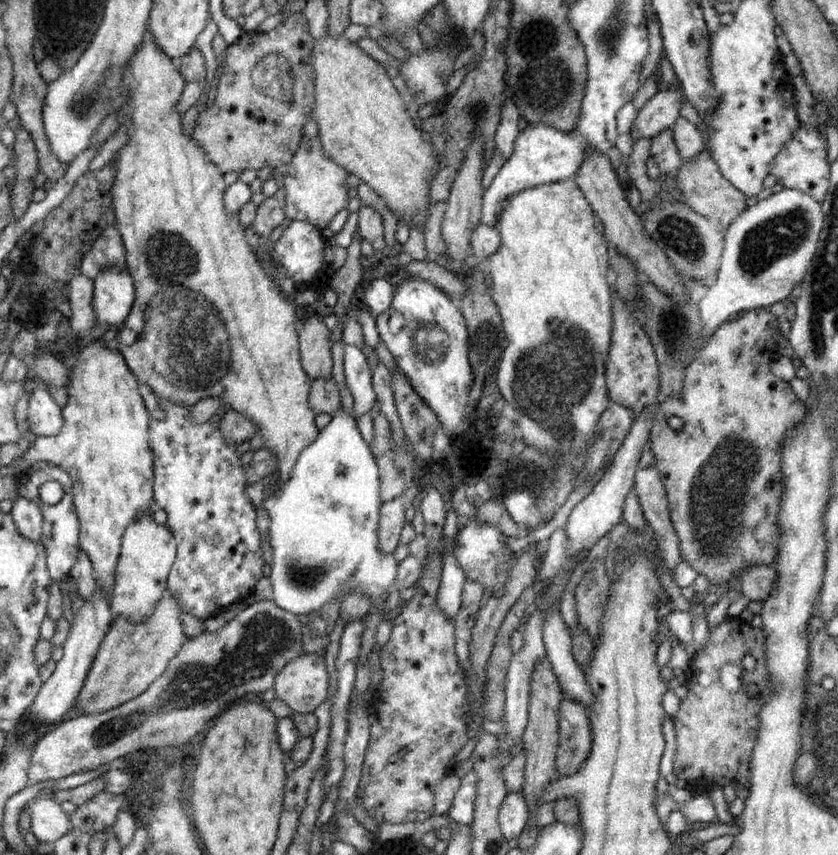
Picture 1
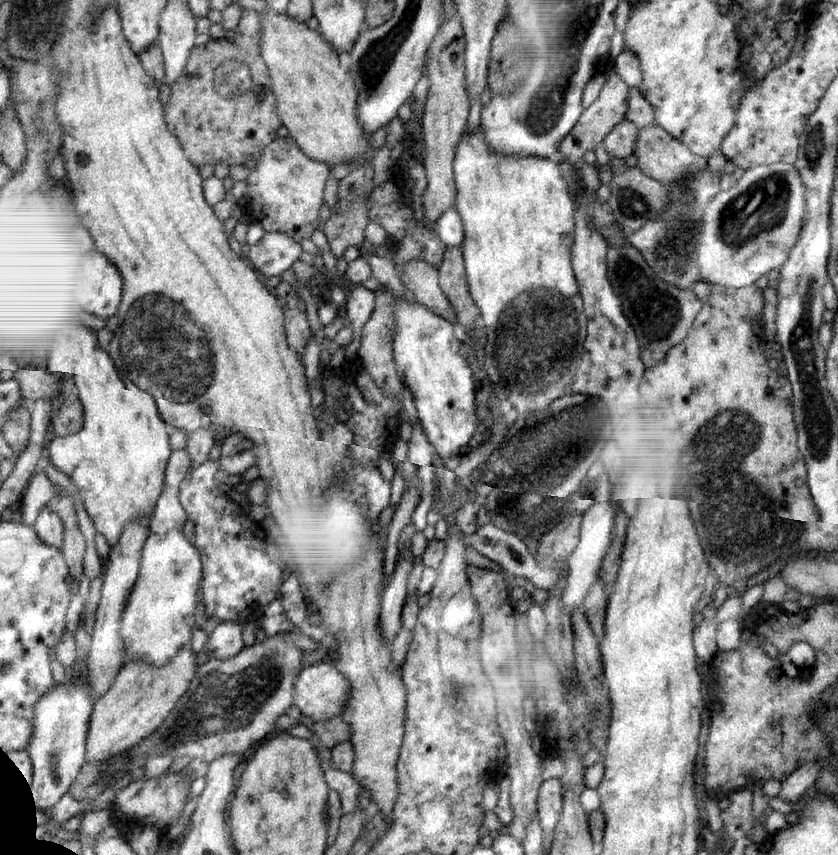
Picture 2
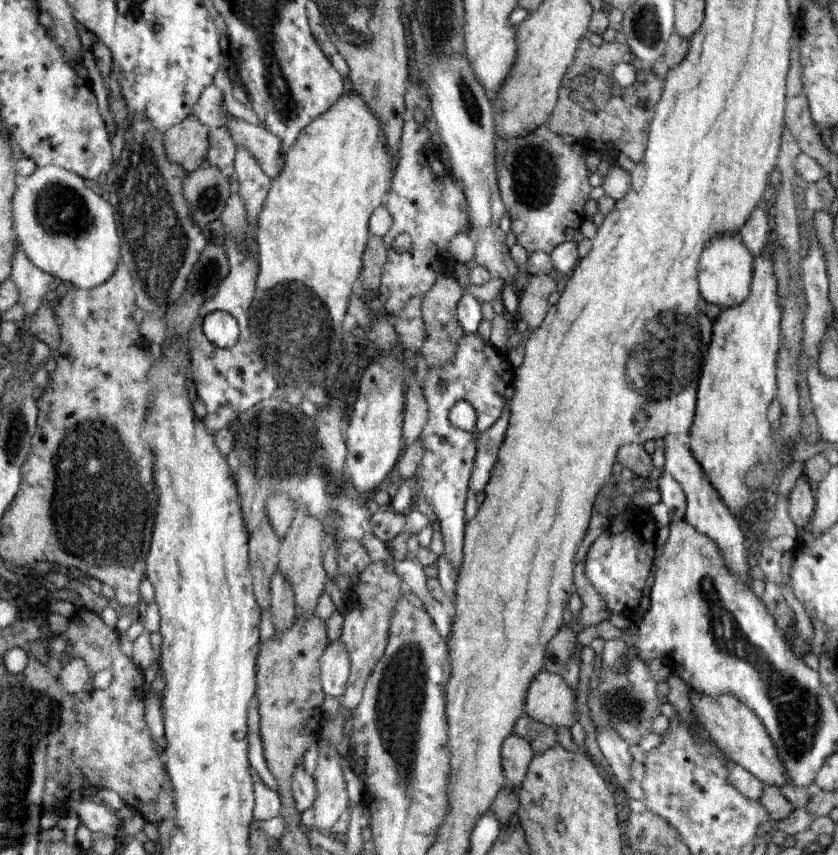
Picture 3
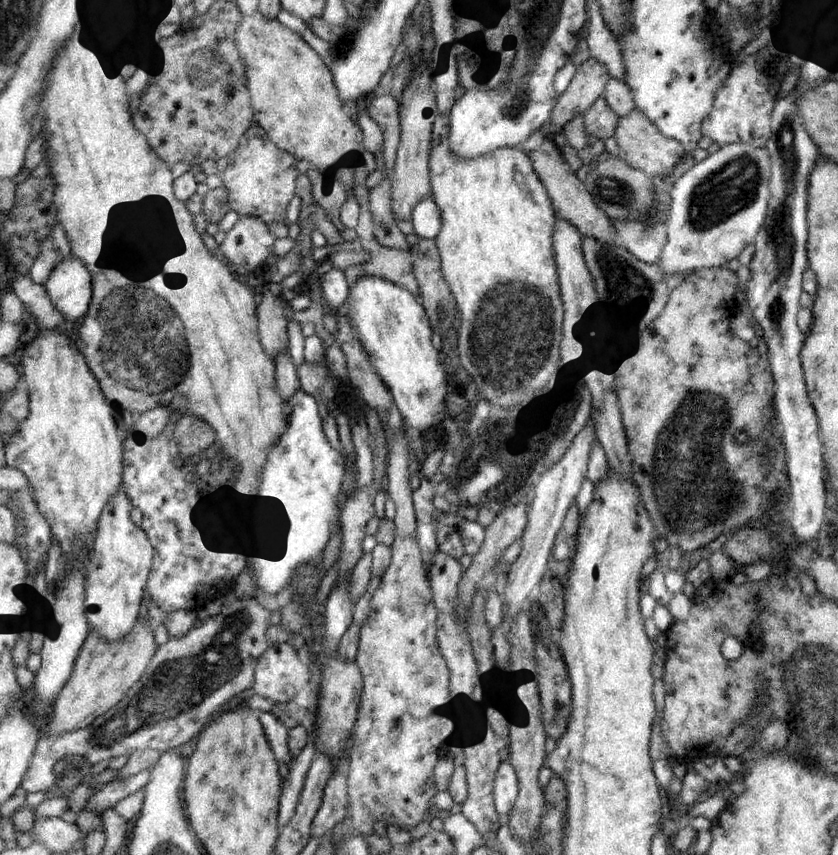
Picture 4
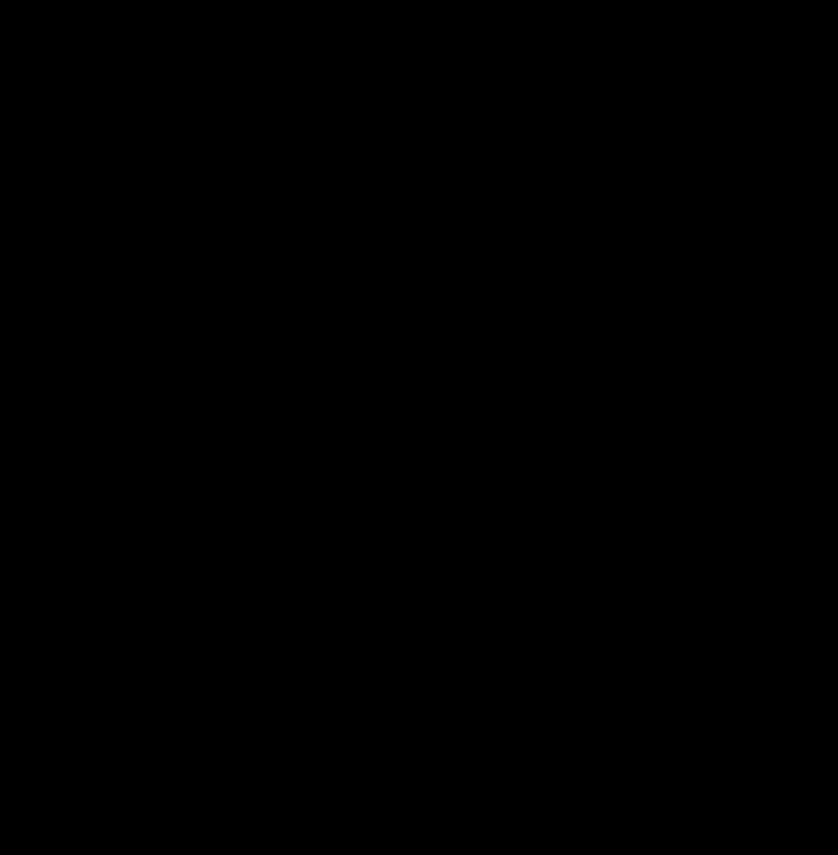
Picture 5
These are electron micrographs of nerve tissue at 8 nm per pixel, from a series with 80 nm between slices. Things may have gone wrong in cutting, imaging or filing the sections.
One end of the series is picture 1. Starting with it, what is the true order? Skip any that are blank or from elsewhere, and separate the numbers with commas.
1, 4, 2, 3

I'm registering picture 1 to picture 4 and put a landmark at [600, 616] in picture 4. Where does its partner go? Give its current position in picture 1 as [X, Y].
[618, 650]

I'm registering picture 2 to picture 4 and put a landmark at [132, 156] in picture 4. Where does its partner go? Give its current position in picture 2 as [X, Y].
[162, 165]

